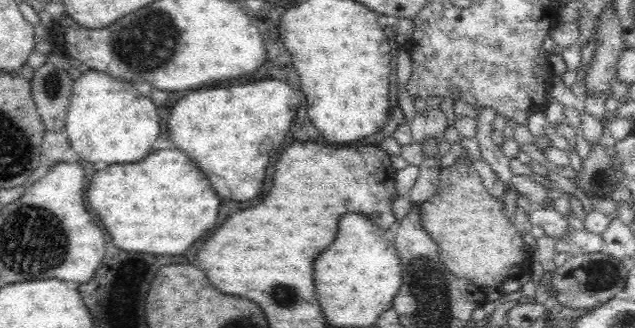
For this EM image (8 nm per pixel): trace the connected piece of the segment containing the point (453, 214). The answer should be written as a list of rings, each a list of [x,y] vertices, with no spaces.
[[[461,155],[451,166],[440,169],[438,191],[428,201],[420,203],[419,209],[424,230],[437,245],[440,245],[440,260],[452,275],[472,280],[472,283],[482,289],[499,289],[508,279],[530,272],[534,253],[524,248],[525,242],[521,233],[516,229],[513,219],[504,215],[503,207],[504,200],[498,200],[484,188],[482,179],[467,155]]]

